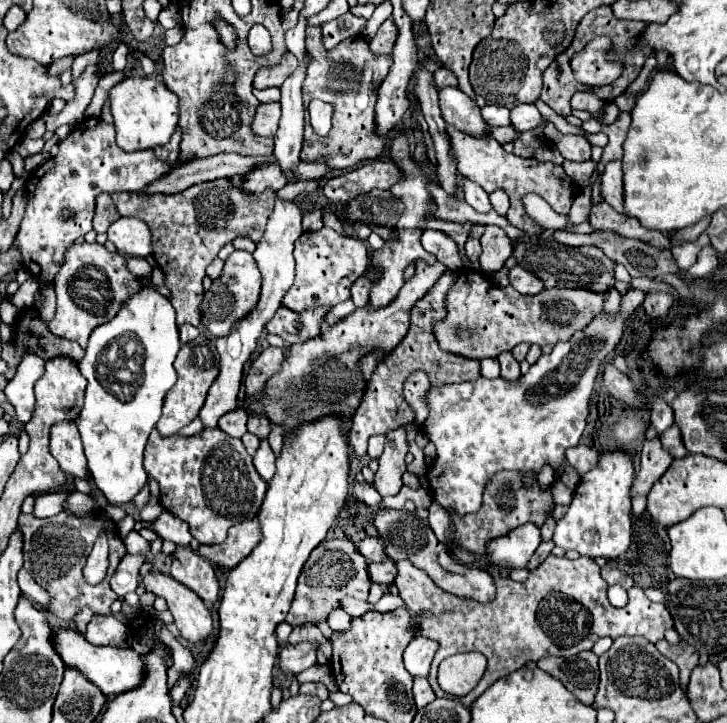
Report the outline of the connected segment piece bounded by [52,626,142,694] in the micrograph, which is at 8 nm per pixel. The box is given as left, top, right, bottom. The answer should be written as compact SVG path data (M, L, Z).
M56 628L52 630L52 644L58 656L64 660L68 668L78 670L88 682L92 682L100 692L126 692L140 684L142 680L142 662L138 652L132 648L112 648L112 646L92 646L88 640L72 628Z

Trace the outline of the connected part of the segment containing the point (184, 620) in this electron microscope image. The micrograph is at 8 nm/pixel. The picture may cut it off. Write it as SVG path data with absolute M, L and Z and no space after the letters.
M146 574L144 578L146 590L152 590L156 596L166 598L168 610L174 616L174 624L180 632L180 636L192 644L202 646L214 630L212 614L206 608L206 604L196 596L190 588L176 582L168 574Z

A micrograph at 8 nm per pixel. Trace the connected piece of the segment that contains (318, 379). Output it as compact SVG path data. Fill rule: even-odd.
M440 262L432 266L416 264L414 278L404 284L398 300L388 304L388 308L380 308L378 312L366 312L360 308L338 324L330 326L320 336L302 344L294 344L292 356L284 360L280 372L268 382L264 398L252 406L240 402L240 406L266 414L270 422L278 422L284 428L314 420L314 416L322 416L322 412L350 412L350 408L356 408L362 398L362 372L358 372L358 356L366 352L370 344L386 344L386 348L392 350L408 332L410 308L438 280L438 276L444 274L444 270L446 268Z

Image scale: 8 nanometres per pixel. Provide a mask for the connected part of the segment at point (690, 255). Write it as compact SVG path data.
M705 231L694 242L685 242L680 246L672 246L671 252L678 267L680 269L687 269L692 266L696 262L699 252L709 243L710 239Z

